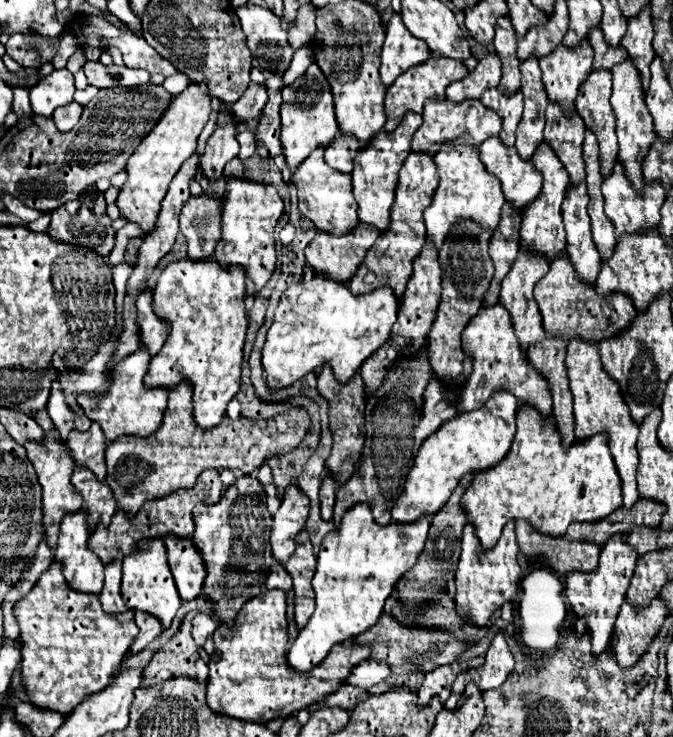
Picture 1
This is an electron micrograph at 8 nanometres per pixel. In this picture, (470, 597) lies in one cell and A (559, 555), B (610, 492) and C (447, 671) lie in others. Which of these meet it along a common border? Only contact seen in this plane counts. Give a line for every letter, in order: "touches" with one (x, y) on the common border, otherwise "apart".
A: touches (515, 536)
B: touches (496, 540)
C: apart

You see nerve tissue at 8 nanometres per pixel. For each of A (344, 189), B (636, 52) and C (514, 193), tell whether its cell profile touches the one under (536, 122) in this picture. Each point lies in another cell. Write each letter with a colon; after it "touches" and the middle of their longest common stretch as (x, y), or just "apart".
A: apart
B: apart
C: touches (520, 154)

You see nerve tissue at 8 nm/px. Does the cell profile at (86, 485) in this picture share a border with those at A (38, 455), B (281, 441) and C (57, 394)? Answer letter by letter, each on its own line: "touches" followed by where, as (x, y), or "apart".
A: touches (75, 487)
B: touches (111, 494)
C: apart

